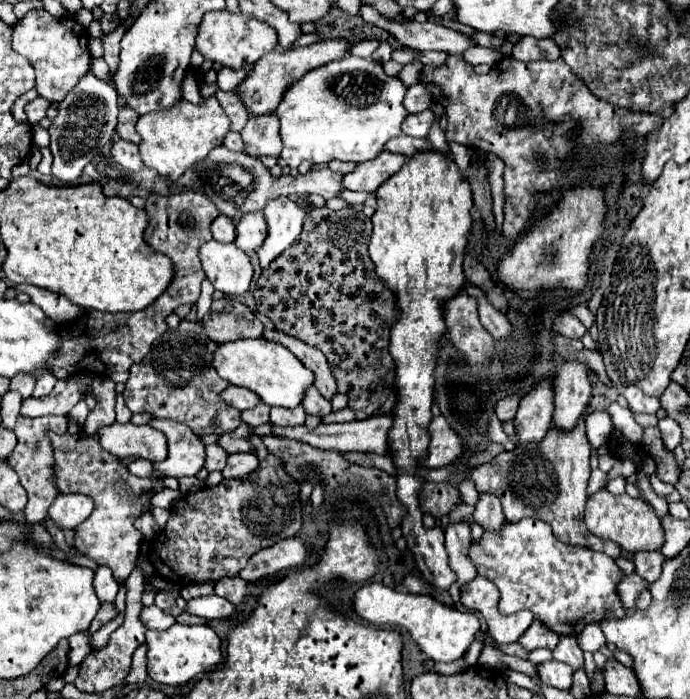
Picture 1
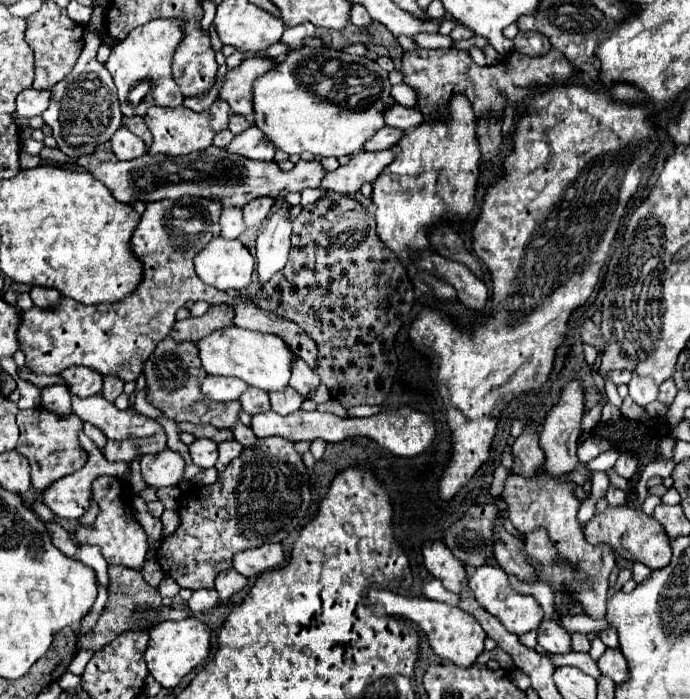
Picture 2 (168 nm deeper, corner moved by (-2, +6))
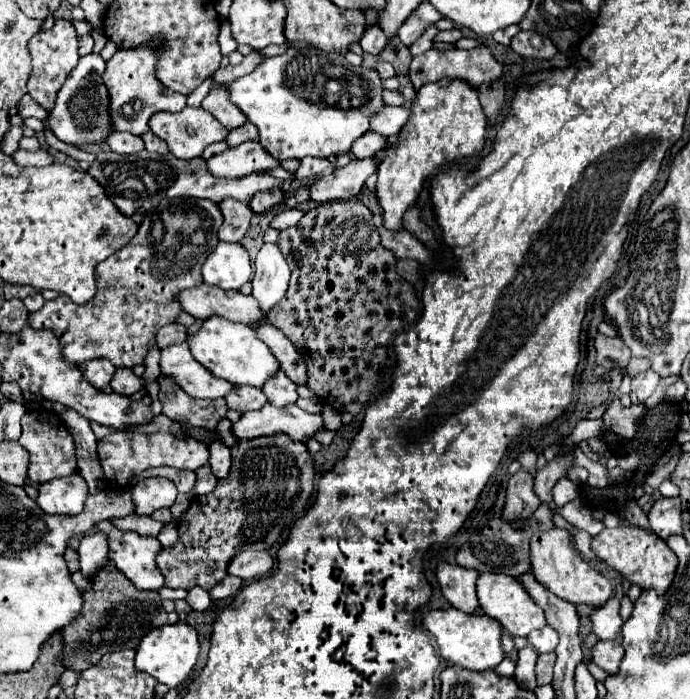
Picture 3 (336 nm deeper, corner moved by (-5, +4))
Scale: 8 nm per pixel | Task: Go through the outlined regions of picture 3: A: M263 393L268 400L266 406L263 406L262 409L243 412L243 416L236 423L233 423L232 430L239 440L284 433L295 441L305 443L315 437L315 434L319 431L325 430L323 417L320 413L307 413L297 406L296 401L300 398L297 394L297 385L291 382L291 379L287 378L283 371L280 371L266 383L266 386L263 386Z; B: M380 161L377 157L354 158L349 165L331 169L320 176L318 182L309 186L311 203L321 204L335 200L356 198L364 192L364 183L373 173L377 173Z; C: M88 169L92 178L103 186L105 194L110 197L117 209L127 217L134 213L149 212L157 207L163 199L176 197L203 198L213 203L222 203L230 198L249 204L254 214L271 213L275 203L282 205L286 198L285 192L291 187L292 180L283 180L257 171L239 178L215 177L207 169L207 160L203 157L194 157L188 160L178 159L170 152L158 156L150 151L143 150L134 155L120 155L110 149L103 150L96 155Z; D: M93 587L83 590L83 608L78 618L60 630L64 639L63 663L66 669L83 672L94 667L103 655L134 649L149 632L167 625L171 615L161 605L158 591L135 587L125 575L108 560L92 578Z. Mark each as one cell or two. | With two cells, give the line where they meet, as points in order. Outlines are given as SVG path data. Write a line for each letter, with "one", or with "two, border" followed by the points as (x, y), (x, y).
A: two, border (268, 402), (279, 408), (292, 403), (295, 404)
B: one
C: two, border (284, 192), (281, 189), (260, 190), (249, 203)
D: one

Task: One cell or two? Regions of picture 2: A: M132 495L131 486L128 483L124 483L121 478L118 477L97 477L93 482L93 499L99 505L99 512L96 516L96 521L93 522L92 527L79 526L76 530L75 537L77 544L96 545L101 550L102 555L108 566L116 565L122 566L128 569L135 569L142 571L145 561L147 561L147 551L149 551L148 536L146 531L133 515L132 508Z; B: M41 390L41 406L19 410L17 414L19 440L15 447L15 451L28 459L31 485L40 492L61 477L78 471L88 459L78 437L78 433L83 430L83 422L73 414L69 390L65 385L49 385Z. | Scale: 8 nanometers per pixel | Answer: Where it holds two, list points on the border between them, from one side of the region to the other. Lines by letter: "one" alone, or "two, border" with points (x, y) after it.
A: one
B: two, border (40, 406), (58, 415), (72, 414)

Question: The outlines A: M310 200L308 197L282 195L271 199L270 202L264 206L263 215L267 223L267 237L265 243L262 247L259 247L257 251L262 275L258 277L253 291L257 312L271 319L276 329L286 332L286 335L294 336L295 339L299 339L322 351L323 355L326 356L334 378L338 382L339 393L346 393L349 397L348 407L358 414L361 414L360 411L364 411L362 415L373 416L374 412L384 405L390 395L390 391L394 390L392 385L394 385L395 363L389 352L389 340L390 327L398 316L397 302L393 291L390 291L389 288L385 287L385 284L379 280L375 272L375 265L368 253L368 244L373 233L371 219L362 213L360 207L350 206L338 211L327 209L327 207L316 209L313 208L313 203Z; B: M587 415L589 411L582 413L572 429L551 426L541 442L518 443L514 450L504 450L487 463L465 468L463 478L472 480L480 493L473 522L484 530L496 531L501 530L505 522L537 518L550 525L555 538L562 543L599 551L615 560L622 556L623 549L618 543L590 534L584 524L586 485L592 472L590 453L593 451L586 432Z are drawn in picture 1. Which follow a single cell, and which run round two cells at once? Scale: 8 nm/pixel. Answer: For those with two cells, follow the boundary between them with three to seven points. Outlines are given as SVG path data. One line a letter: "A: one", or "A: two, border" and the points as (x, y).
A: two, border (313, 208), (305, 216), (301, 230), (293, 243), (287, 246), (262, 270)
B: two, border (480, 493), (483, 491), (490, 492), (497, 497), (506, 521)

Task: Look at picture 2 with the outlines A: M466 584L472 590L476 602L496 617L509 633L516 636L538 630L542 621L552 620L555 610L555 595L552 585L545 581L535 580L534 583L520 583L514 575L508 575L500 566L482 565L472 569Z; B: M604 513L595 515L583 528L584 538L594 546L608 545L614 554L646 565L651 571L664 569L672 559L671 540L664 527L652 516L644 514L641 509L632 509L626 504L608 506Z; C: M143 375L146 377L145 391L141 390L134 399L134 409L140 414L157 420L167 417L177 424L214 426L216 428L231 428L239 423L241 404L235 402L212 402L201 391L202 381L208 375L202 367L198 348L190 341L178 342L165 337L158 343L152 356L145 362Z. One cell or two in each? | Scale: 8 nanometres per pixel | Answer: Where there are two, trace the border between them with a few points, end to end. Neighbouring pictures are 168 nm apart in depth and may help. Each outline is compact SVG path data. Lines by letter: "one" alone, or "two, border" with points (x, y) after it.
A: two, border (508, 575), (507, 580), (519, 592), (530, 594), (535, 599), (543, 612), (542, 620)
B: one
C: two, border (145, 391), (145, 396), (163, 415)

